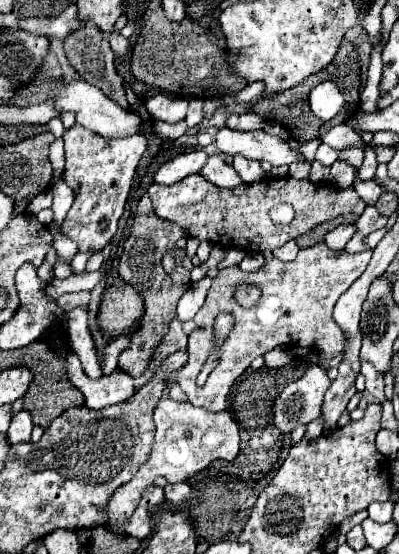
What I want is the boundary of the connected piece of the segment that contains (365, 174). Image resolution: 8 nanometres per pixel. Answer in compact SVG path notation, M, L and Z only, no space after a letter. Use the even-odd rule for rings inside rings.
M366 146L364 152L366 152L366 156L364 156L364 164L358 170L358 178L360 180L372 180L374 174L376 174L376 166L378 166L376 154L374 154L374 150L370 146Z

